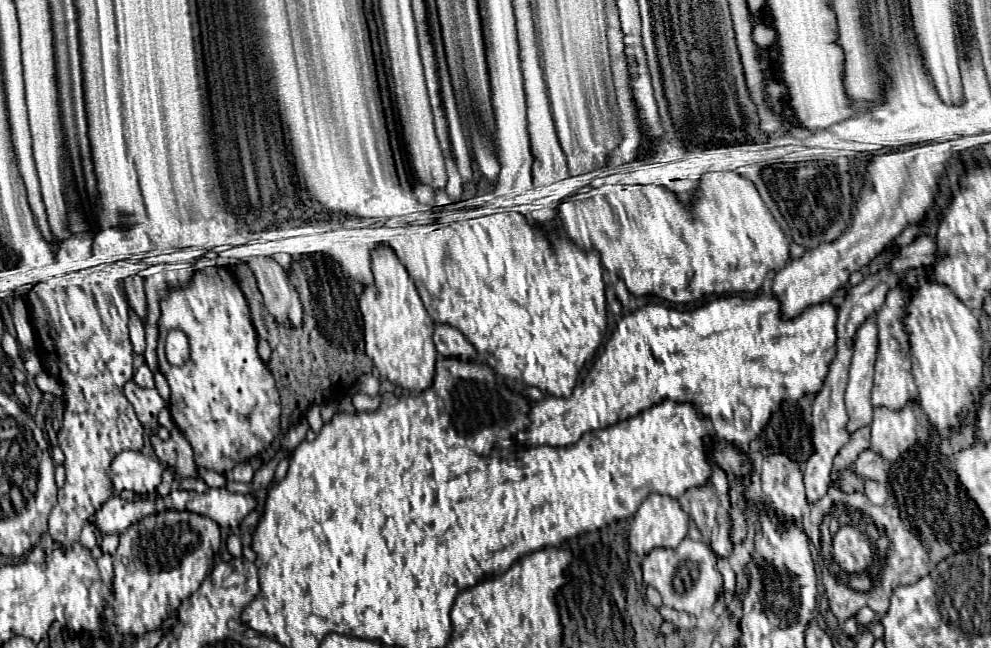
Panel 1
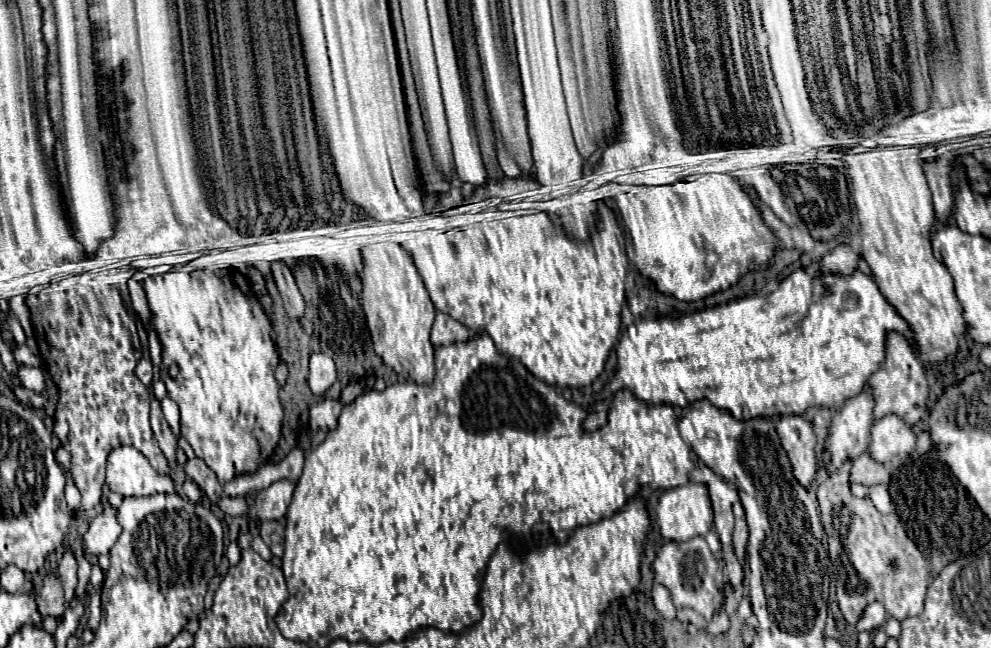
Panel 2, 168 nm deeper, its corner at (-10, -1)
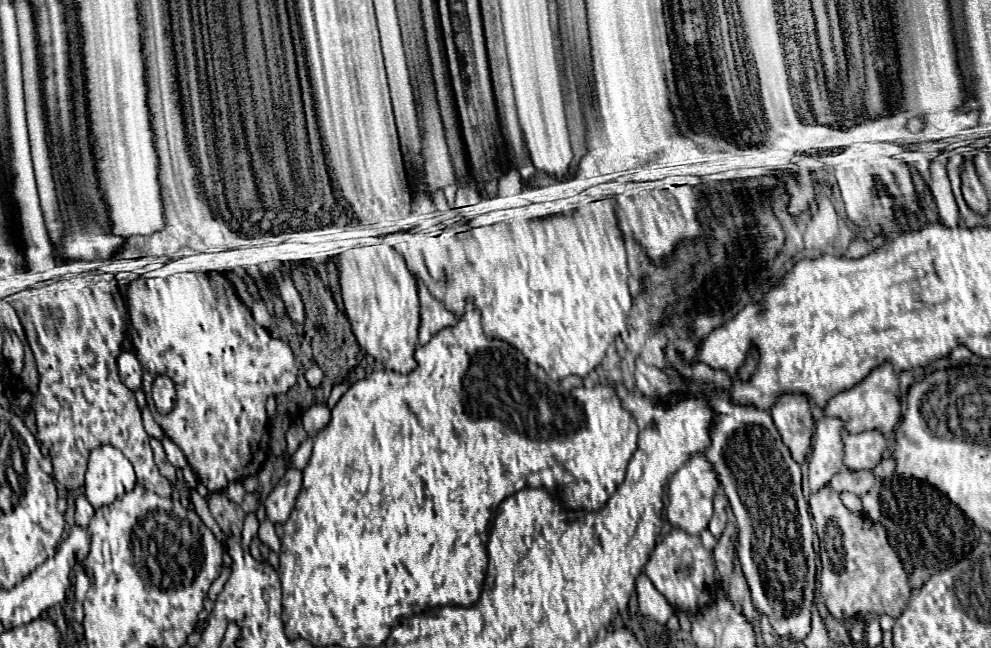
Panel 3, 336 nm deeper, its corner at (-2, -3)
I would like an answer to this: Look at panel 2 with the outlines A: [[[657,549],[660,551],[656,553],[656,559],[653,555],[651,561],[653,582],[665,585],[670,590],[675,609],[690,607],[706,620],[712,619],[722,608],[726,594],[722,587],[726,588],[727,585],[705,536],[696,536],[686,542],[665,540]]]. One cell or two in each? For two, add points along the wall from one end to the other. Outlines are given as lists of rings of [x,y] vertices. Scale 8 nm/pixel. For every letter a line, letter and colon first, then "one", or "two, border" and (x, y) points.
A: one

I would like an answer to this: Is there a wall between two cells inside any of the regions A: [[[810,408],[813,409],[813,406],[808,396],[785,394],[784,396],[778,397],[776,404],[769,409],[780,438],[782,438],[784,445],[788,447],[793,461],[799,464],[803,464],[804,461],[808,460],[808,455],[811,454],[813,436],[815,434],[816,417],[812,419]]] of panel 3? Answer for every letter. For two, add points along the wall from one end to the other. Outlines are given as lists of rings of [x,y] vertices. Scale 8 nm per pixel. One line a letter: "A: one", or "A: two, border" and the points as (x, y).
A: one

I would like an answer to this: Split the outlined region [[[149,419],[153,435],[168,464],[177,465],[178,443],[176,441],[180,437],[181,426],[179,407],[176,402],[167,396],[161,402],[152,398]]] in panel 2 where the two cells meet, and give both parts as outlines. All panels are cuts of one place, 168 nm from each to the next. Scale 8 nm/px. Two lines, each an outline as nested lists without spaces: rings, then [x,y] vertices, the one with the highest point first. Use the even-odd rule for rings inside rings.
[[[166,396],[161,401],[161,408],[164,419],[166,419],[168,426],[170,426],[170,430],[172,430],[172,434],[178,439],[181,433],[179,407],[177,407],[176,402]]]
[[[152,398],[149,419],[153,435],[156,438],[156,442],[158,442],[165,459],[168,461],[168,464],[172,466],[177,465],[177,439],[174,437],[174,434],[172,434],[172,430],[170,430],[170,426],[168,426],[166,419],[164,419],[161,402],[159,402],[156,398]]]

